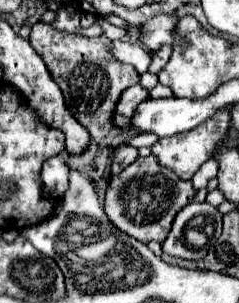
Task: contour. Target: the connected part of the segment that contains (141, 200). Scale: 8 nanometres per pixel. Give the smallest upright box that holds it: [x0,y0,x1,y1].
[105,156,195,242]

